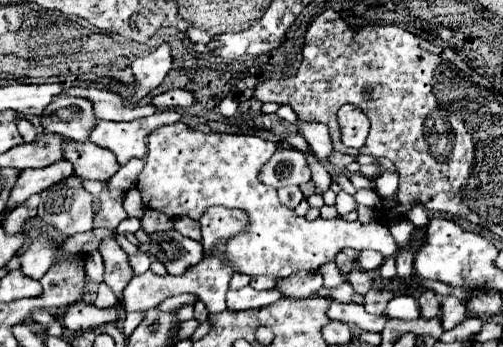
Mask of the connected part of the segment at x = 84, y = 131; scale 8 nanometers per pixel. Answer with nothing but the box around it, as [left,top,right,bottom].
[41,97,95,141]

